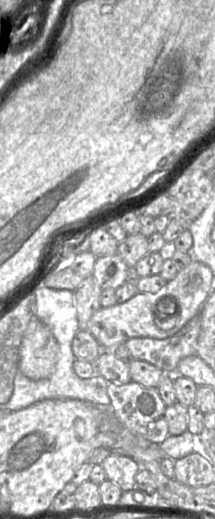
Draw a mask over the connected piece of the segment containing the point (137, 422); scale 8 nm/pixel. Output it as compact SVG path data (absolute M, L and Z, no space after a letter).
M134 381L126 384L109 382L107 393L117 417L131 432L157 444L161 444L170 435L165 417L167 406L160 397L157 387L143 387Z

